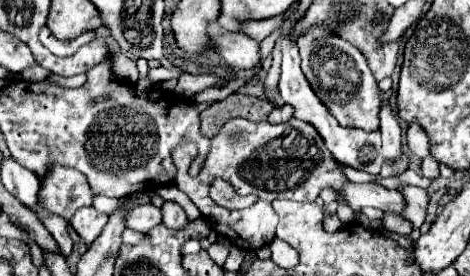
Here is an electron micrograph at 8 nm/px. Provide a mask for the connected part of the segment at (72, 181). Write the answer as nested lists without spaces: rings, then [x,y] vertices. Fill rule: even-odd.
[[[51,167],[41,179],[37,203],[43,203],[51,213],[71,221],[71,215],[83,205],[91,205],[91,187],[83,173],[69,167]]]

